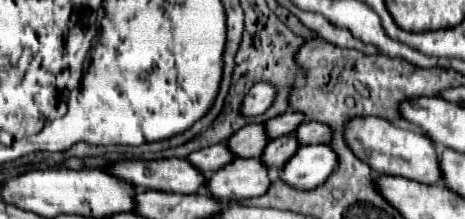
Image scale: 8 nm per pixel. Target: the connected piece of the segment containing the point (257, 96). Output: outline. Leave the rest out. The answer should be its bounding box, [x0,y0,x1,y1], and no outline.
[240,83,274,117]

